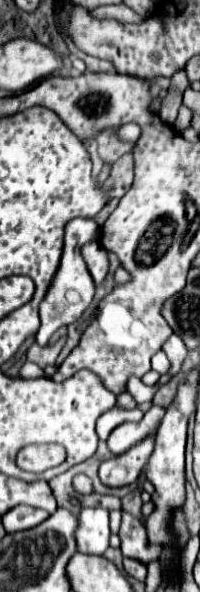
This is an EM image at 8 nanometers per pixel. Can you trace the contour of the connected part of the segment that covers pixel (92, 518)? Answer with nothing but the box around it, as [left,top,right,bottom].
[74,509,108,555]

